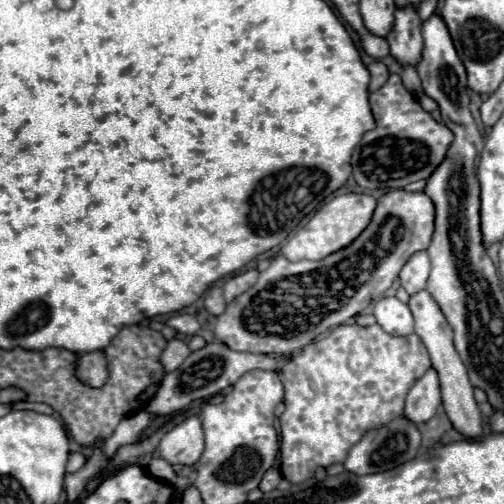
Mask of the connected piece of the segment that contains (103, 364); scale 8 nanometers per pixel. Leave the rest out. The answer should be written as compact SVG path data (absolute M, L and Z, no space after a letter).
M95 350L91 354L87 352L87 354L81 354L77 358L75 376L83 384L87 384L91 388L101 388L107 382L107 378L109 378L109 370L107 368L109 368L107 366L107 356L103 352Z

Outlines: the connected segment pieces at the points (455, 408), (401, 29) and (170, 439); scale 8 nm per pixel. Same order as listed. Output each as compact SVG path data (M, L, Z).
M419 290L409 298L409 310L415 318L415 334L423 340L429 356L431 356L431 364L439 376L439 384L441 384L441 398L443 398L443 408L453 424L453 428L463 434L469 440L479 440L483 436L483 418L479 412L479 406L473 398L473 386L469 382L467 376L467 368L465 364L459 360L459 354L455 352L453 346L453 332L451 326L447 324L439 304L433 300L433 296L427 290Z
M403 8L395 12L395 26L387 36L391 56L401 66L417 66L423 54L421 20L413 8Z
M191 416L169 430L159 442L159 456L169 464L193 466L203 454L203 428L201 418Z

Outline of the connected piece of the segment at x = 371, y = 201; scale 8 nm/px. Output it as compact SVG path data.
M341 194L329 198L311 215L306 224L299 222L287 236L287 243L281 248L283 256L287 256L289 260L323 260L331 252L345 248L369 224L375 204L377 200L369 194Z

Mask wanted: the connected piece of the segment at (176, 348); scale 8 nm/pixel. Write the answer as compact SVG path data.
M181 338L169 340L167 348L165 348L163 354L161 354L161 362L163 362L163 366L165 366L165 372L171 372L171 370L179 368L179 364L183 364L183 360L185 360L189 354L191 354L191 350L187 348L185 340L181 340Z

